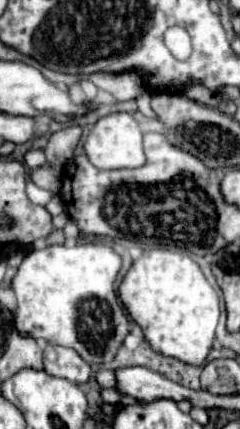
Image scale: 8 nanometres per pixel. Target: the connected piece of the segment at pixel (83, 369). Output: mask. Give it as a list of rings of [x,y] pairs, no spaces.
[[[46,344],[44,348],[44,370],[74,384],[84,384],[90,378],[90,366],[76,354],[76,350],[54,344]]]

